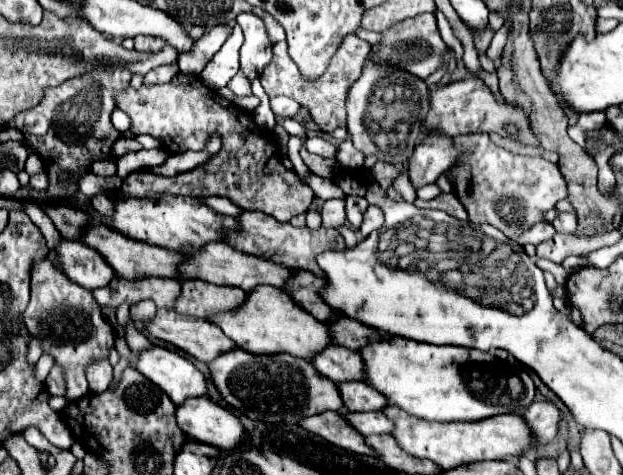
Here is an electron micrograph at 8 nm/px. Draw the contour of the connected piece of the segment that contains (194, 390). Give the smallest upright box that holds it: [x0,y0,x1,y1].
[136,346,208,406]

